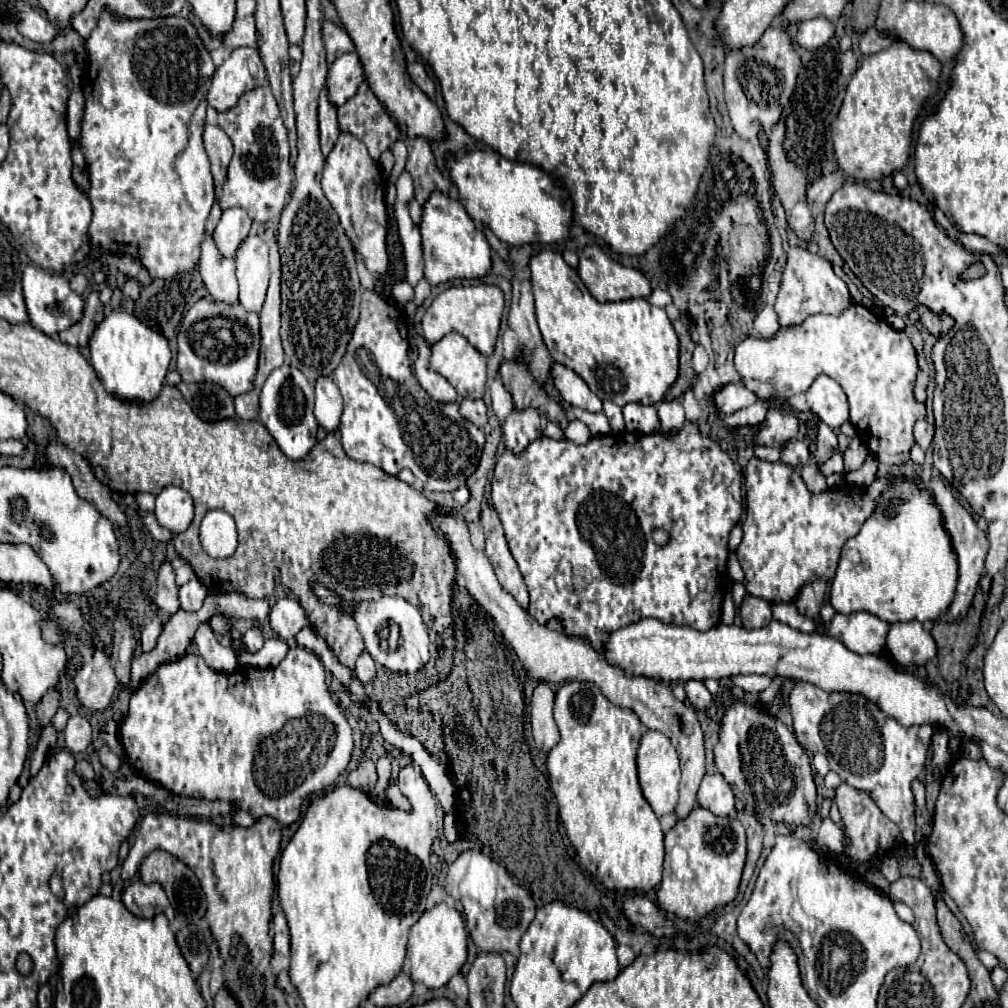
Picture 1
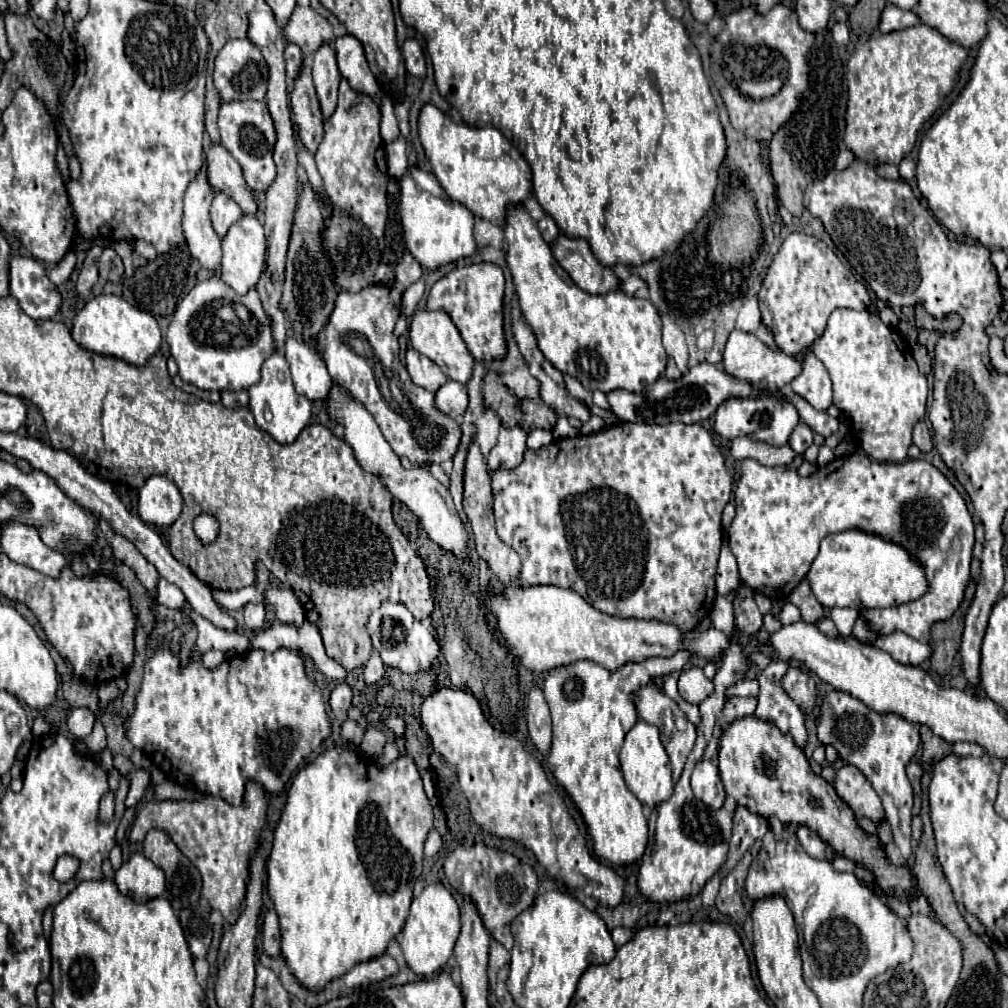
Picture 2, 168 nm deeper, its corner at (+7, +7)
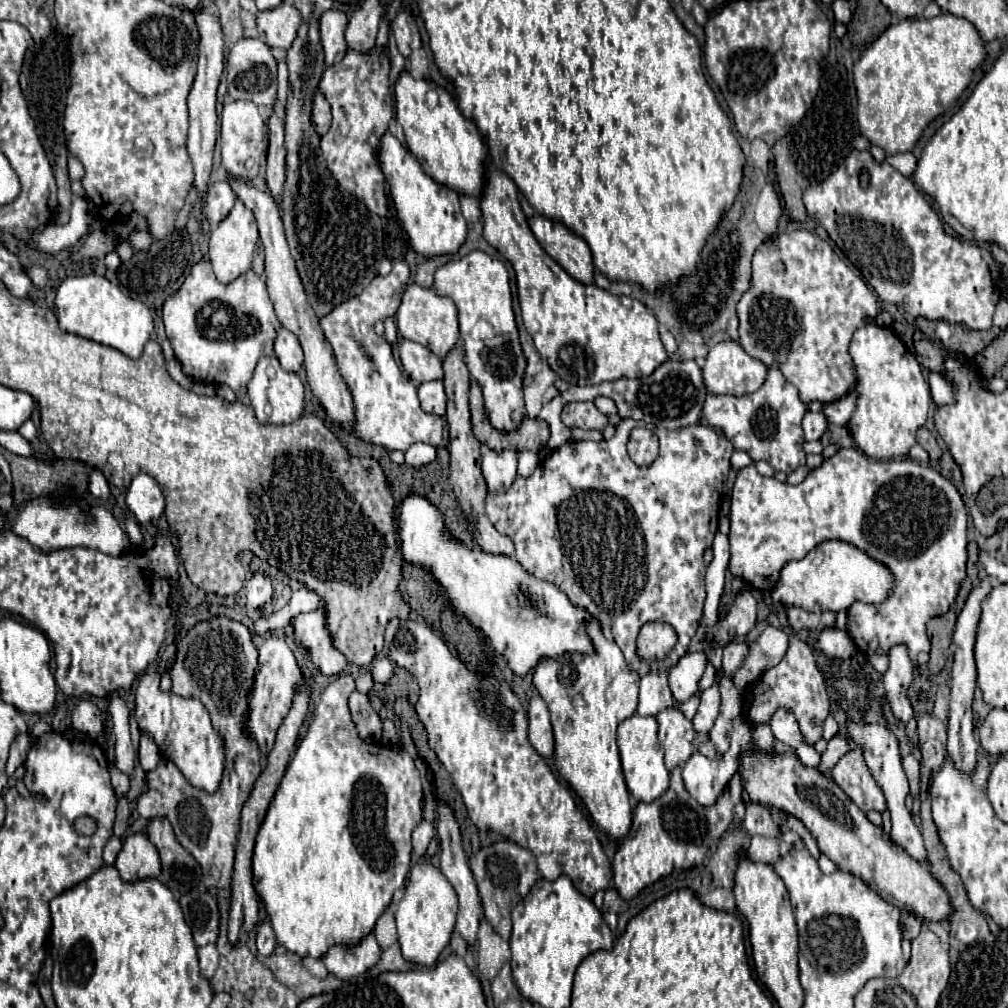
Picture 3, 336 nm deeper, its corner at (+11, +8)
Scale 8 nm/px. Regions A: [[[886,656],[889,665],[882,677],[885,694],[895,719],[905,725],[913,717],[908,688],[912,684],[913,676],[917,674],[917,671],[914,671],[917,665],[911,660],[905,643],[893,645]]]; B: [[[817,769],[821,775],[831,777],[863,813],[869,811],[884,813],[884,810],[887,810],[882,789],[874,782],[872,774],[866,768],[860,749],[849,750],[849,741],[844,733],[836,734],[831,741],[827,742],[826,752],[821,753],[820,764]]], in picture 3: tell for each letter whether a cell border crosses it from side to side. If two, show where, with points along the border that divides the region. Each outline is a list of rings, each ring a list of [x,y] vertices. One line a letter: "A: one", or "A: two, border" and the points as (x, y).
A: one
B: two, border (848, 749), (831, 768), (828, 774), (830, 776)

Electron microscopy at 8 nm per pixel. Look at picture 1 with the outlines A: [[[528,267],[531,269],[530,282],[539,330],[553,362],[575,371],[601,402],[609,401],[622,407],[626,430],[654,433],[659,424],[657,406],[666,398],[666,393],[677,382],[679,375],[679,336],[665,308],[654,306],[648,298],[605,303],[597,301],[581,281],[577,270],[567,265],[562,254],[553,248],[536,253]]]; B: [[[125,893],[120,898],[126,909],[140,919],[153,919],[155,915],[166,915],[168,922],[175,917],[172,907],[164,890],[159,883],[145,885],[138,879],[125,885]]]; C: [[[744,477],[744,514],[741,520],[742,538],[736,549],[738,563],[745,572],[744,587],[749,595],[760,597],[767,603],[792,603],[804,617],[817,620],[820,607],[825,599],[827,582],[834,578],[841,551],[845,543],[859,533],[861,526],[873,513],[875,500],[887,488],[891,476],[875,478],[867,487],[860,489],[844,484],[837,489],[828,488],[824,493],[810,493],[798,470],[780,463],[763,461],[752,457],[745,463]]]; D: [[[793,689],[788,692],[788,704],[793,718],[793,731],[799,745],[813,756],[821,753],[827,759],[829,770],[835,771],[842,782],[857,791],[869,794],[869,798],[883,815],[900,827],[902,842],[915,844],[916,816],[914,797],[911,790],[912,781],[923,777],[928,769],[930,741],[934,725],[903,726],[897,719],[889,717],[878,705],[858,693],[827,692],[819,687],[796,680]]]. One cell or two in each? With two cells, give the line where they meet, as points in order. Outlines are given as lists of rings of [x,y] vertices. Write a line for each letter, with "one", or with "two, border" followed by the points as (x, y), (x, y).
A: two, border (656, 407), (654, 405), (628, 402), (622, 408)
B: one
C: two, border (827, 580), (825, 578), (815, 578), (807, 582), (798, 591), (794, 601)
D: one

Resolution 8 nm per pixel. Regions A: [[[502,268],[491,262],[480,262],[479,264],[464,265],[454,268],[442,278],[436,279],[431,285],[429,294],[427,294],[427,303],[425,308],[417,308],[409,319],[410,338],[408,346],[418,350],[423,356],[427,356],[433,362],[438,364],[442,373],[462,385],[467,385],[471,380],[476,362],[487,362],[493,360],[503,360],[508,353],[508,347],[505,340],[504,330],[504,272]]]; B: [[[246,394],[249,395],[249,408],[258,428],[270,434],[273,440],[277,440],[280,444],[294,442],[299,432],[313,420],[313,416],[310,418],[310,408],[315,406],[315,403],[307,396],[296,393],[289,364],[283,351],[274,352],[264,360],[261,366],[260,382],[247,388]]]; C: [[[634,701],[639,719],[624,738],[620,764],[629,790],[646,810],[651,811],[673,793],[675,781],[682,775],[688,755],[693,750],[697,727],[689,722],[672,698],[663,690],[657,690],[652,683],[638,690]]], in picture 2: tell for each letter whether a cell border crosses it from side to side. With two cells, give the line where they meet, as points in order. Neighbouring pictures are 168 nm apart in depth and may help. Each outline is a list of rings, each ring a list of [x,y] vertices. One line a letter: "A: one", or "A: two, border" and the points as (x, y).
A: two, border (425, 308), (443, 308), (448, 313), (467, 350), (476, 361)
B: one
C: two, border (639, 719), (651, 723), (659, 731), (671, 775), (675, 780)

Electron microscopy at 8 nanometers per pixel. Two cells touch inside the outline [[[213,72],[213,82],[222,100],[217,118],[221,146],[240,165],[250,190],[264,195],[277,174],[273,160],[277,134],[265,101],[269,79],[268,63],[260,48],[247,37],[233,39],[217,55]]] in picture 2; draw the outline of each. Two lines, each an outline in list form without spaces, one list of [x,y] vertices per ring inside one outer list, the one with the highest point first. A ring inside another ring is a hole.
[[[248,38],[233,39],[222,47],[215,60],[213,82],[226,102],[257,100],[265,101],[268,89],[269,69],[264,55],[256,44]]]
[[[222,101],[219,110],[217,125],[220,130],[221,146],[226,148],[240,165],[250,190],[255,194],[264,195],[277,174],[273,160],[277,134],[266,101]]]

